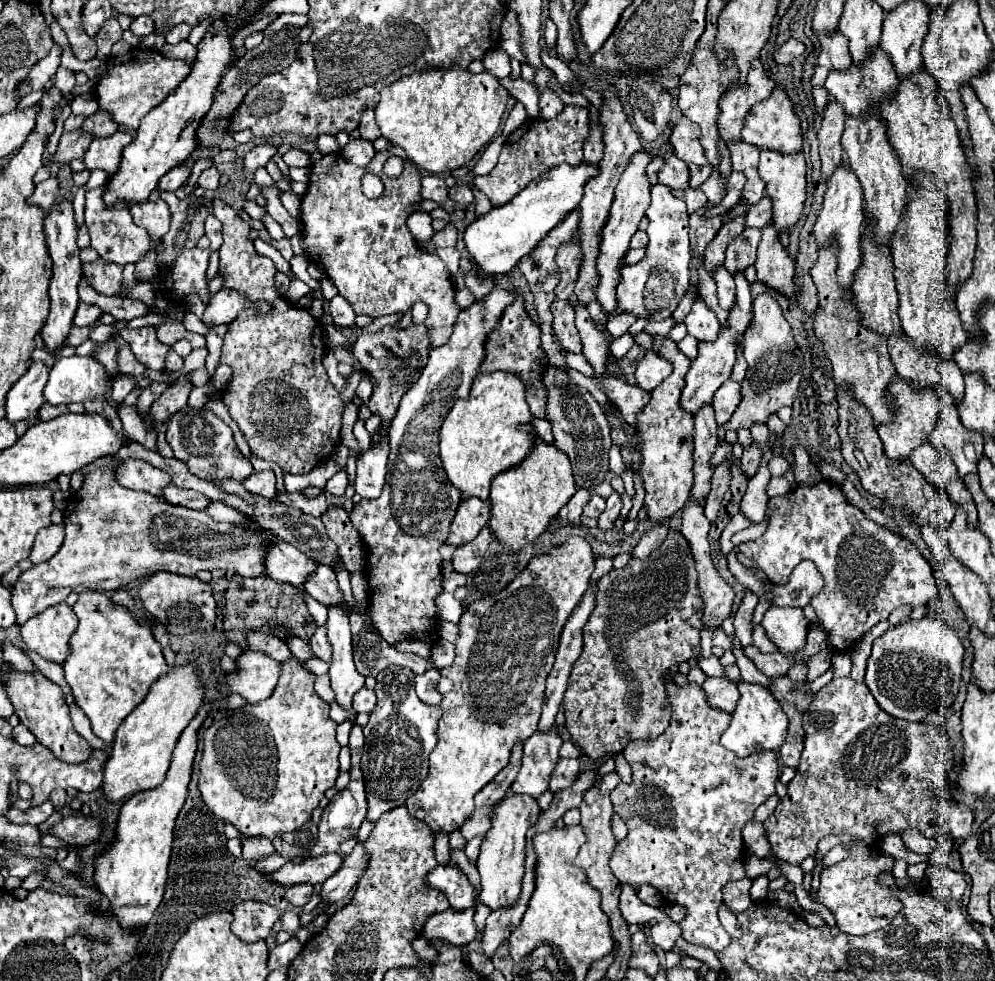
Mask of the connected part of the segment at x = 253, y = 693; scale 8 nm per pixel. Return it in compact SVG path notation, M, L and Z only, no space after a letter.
M245 651L237 659L237 673L227 675L227 685L249 703L259 703L275 691L281 663L261 651Z

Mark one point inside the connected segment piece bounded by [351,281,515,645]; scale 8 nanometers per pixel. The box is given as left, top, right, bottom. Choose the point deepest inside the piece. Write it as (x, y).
(403, 529)

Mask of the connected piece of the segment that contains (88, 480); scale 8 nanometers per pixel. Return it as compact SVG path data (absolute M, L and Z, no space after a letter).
M115 459L111 461L111 465L107 467L97 467L95 471L89 471L85 475L85 483L79 491L79 497L75 497L75 505L67 507L65 513L63 513L63 521L65 521L65 541L61 545L61 549L57 551L57 555L45 563L39 563L31 569L27 569L15 583L13 591L11 591L11 607L17 615L15 623L17 625L23 625L25 621L29 621L31 617L39 615L43 609L51 607L51 605L57 605L61 601L65 601L65 597L69 593L85 593L85 591L99 591L99 593L105 593L105 591L119 591L123 587L127 587L129 583L133 581L141 581L149 575L153 575L155 571L169 571L169 573L177 573L177 575L195 575L197 571L213 571L213 569L225 569L225 571L233 571L241 577L263 577L267 575L267 571L263 569L263 553L267 551L267 545L271 545L271 539L269 539L269 533L265 531L265 527L261 527L259 523L255 523L253 527L247 527L247 525L225 525L223 521L211 521L211 517L207 517L205 511L195 511L195 509L187 509L187 507L177 507L177 505L171 505L167 503L165 499L159 499L159 497L153 497L149 493L143 493L143 491L133 491L133 489L125 489L121 487L117 481L115 481L115 469L121 465L121 459Z

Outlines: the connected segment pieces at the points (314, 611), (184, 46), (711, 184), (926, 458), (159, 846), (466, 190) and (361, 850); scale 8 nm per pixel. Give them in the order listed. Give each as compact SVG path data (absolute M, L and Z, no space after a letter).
M301 591L303 593L303 599L305 599L305 605L307 605L307 609L309 609L309 613L311 613L311 617L315 619L315 623L321 627L321 625L325 625L325 621L327 621L327 607L325 605L321 605L319 601L315 601L315 599L311 599L305 591Z
M181 41L177 45L169 45L167 43L163 47L163 55L165 57L169 57L169 59L187 59L187 63L193 63L195 53L197 53L197 49L189 41Z
M719 139L719 153L721 153L721 169L713 171L713 175L701 185L701 191L707 195L709 205L715 205L723 199L725 195L725 183L731 175L731 159L729 159L729 151L725 149L723 141Z
M927 441L927 443L921 443L919 447L915 447L915 451L911 453L909 459L915 465L915 469L919 469L919 473L925 473L929 483L933 483L935 487L947 489L951 501L967 507L969 525L975 527L977 525L975 501L973 501L971 493L967 491L963 479L957 475L955 463L951 461L951 457L947 457L947 449L935 449L933 441Z
M211 703L203 705L203 709L197 711L195 719L179 737L165 781L155 789L135 793L121 807L117 823L117 841L107 851L97 855L95 861L97 887L109 899L109 909L115 913L123 929L135 929L141 925L145 927L163 899L167 883L167 867L173 849L175 819L189 793L189 781L197 753L197 733L203 721L207 719L209 709Z
M456 185L449 189L449 198L456 203L470 205L474 201L474 196L471 189L468 186Z
M357 843L349 855L343 855L343 865L341 865L339 873L333 873L323 883L321 899L335 903L335 901L341 901L343 897L347 897L347 893L363 877L363 871L367 869L367 861L369 861L367 849L361 843Z

